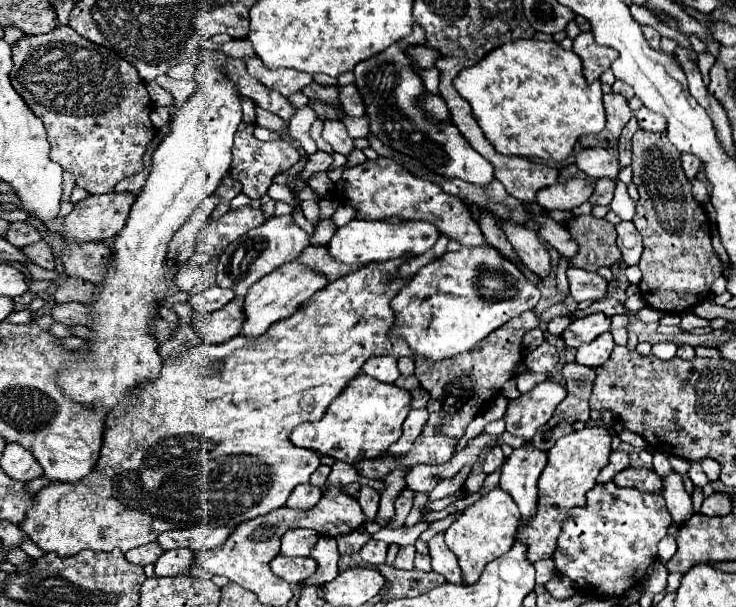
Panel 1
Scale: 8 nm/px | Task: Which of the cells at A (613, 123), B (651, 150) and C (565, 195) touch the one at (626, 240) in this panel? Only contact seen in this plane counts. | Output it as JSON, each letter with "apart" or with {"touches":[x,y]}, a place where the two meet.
{"A":"apart","B":{"touches":[642,241]},"C":"apart"}

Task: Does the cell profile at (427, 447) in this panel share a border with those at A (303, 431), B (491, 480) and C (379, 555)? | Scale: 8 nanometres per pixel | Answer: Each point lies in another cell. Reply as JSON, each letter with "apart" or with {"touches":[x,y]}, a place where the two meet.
{"A":{"touches":[366,460]},"B":"apart","C":"apart"}

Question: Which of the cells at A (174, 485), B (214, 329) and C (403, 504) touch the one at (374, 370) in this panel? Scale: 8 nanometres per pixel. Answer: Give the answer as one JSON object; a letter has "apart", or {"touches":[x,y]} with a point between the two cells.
{"A":{"touches":[376,355]},"B":"apart","C":"apart"}

